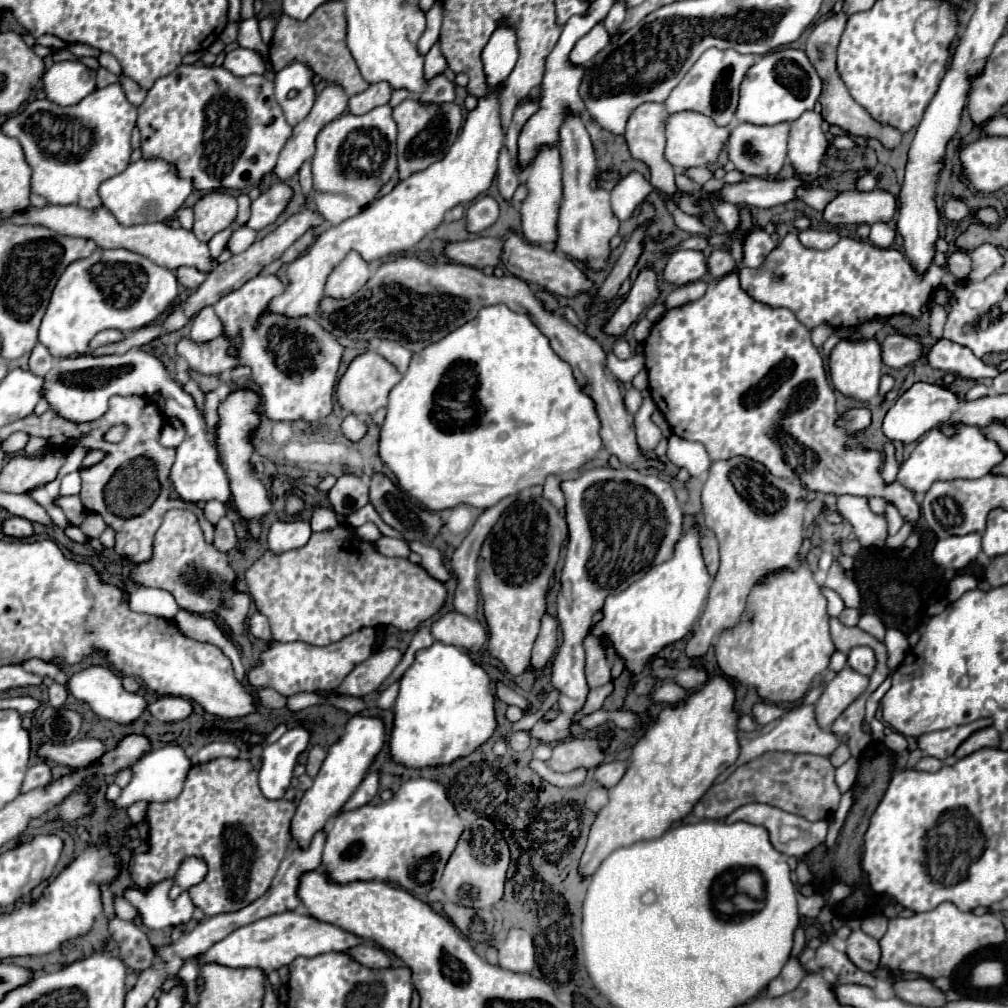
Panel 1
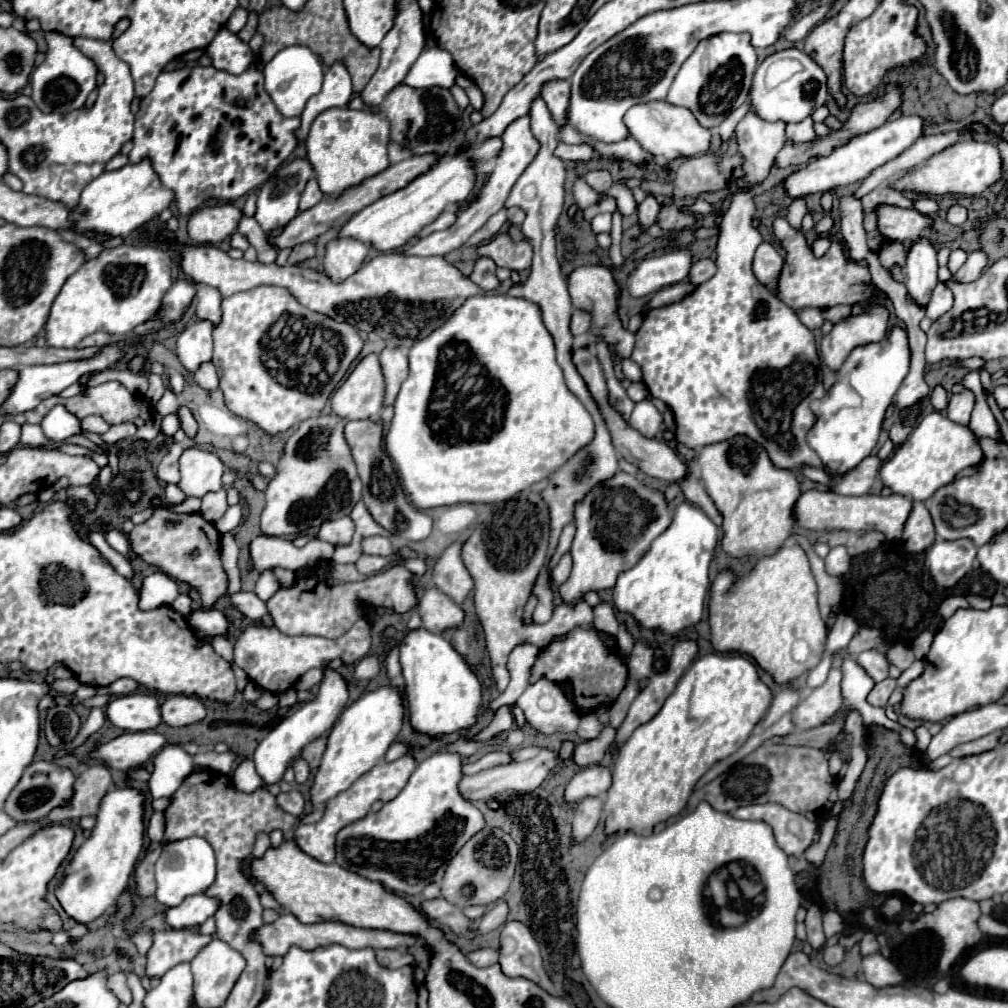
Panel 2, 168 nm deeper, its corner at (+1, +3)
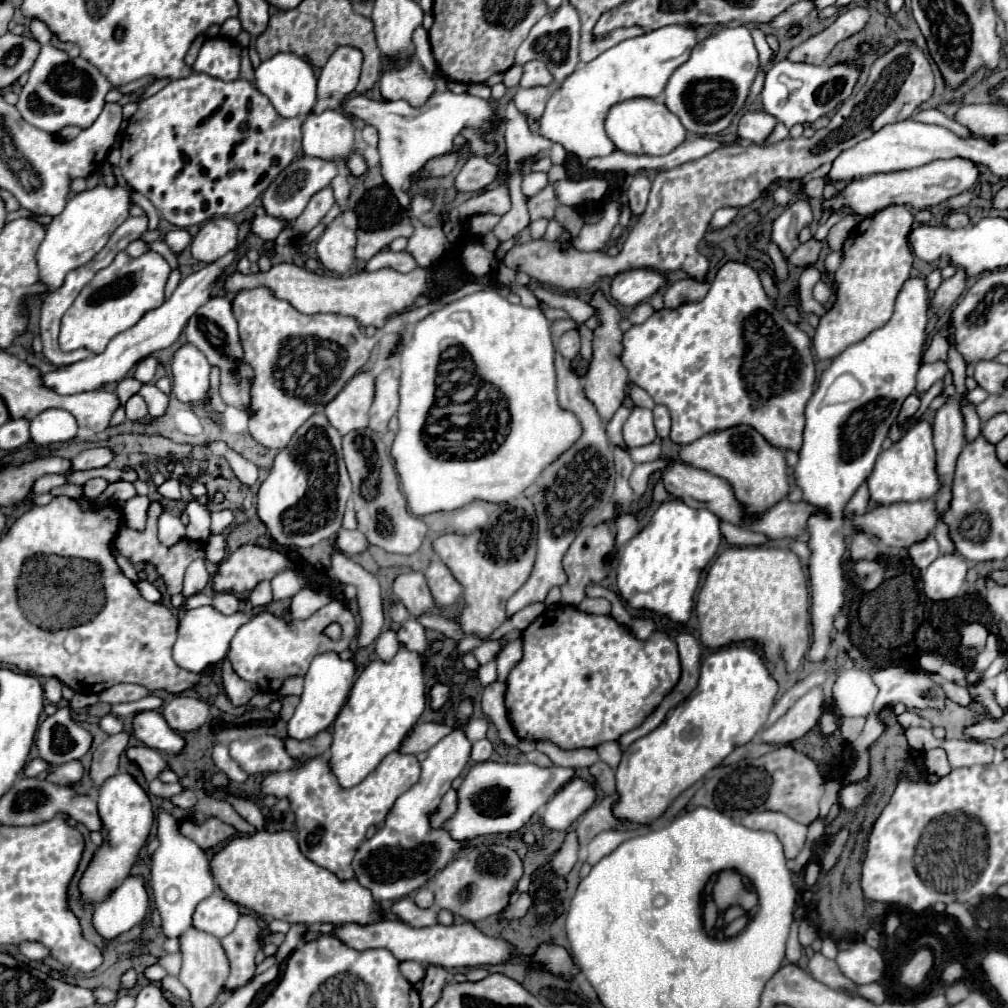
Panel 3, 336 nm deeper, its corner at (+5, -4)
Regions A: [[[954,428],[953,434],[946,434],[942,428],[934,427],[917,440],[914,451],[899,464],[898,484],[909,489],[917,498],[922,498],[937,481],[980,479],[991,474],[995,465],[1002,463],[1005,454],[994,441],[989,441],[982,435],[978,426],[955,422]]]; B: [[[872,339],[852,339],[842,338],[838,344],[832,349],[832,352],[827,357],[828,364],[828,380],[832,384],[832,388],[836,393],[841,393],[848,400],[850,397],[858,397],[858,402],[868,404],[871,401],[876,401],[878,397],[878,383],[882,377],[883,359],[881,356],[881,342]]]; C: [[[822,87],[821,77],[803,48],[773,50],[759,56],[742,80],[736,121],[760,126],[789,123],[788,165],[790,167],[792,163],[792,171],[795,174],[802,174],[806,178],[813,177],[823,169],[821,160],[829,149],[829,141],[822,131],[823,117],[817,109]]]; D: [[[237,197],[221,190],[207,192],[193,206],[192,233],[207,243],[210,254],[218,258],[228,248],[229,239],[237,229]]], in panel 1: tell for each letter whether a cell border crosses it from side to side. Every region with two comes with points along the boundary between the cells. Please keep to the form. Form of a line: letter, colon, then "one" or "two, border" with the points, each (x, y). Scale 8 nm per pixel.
A: one
B: one
C: two, border (816, 109), (806, 110), (796, 120), (789, 123)
D: two, border (233, 225), (218, 232), (207, 244)

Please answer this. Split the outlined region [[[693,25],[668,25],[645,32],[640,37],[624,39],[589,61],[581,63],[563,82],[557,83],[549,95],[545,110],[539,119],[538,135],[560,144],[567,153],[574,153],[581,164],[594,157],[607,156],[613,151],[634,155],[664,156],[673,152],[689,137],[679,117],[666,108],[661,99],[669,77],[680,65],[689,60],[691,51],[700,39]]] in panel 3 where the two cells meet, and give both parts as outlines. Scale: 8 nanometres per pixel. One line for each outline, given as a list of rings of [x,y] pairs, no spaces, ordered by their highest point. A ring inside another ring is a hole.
[[[668,25],[645,32],[640,37],[624,39],[589,61],[581,63],[563,82],[557,83],[549,95],[539,119],[538,135],[560,144],[567,153],[574,153],[581,164],[594,157],[616,151],[605,132],[605,117],[613,105],[635,97],[661,99],[669,77],[689,60],[691,51],[700,39],[693,25]]]
[[[635,97],[613,105],[605,117],[605,132],[616,151],[634,155],[664,156],[689,137],[679,117],[671,113],[662,100],[649,97]]]

